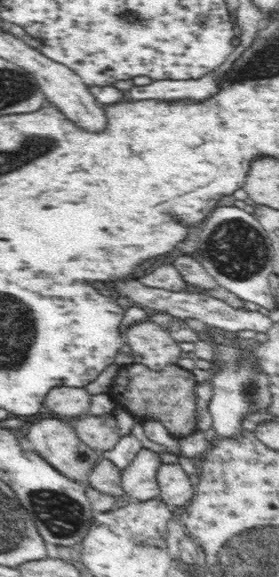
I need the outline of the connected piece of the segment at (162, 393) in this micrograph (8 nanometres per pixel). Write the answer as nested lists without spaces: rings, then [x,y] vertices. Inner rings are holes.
[[[131,364],[119,369],[108,395],[112,397],[116,407],[130,410],[139,421],[156,418],[170,435],[180,439],[196,431],[197,396],[194,387],[197,383],[194,372],[186,371],[177,364],[168,365],[160,371],[149,369],[146,365]]]

